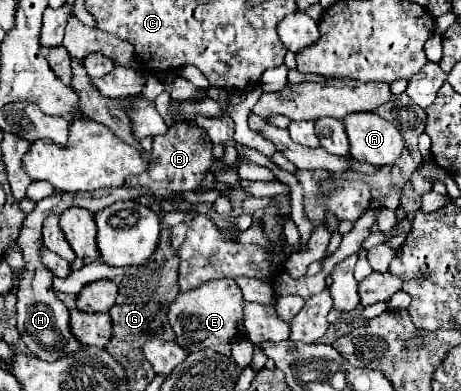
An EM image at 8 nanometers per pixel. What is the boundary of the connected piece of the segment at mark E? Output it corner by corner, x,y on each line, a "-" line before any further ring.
218,279
204,283
196,291
180,293
168,309
170,325
176,325
176,343
188,353
210,347
222,355
230,355
232,343
243,341
246,331
243,326
244,297
234,279

